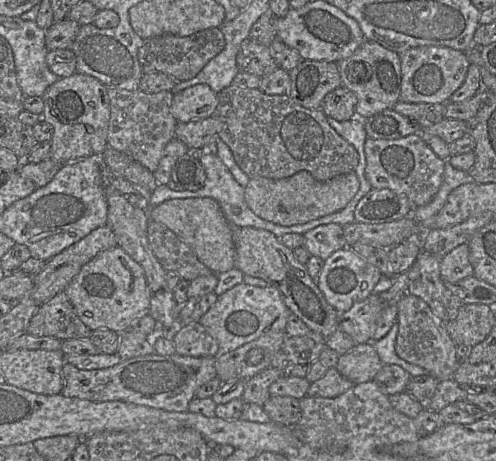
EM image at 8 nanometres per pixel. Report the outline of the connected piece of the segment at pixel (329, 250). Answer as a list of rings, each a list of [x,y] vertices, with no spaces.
[[[335,223],[317,226],[304,235],[304,247],[322,260],[346,246],[343,226]]]

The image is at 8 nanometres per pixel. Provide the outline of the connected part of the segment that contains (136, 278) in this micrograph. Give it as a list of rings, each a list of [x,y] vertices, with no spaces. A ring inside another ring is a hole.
[[[118,245],[84,265],[65,292],[76,315],[92,331],[107,329],[121,334],[135,320],[149,315],[149,289],[144,270]]]

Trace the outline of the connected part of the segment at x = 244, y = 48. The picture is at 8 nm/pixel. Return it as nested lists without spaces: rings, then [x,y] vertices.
[[[251,37],[244,39],[236,56],[239,72],[264,77],[279,66],[272,56],[270,46],[261,44]]]

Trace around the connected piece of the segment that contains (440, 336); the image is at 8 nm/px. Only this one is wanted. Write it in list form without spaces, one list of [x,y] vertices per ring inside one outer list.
[[[405,294],[397,304],[398,334],[395,351],[403,360],[424,368],[438,381],[452,379],[460,363],[456,356],[456,344],[449,336],[445,322],[436,317],[421,298]]]

